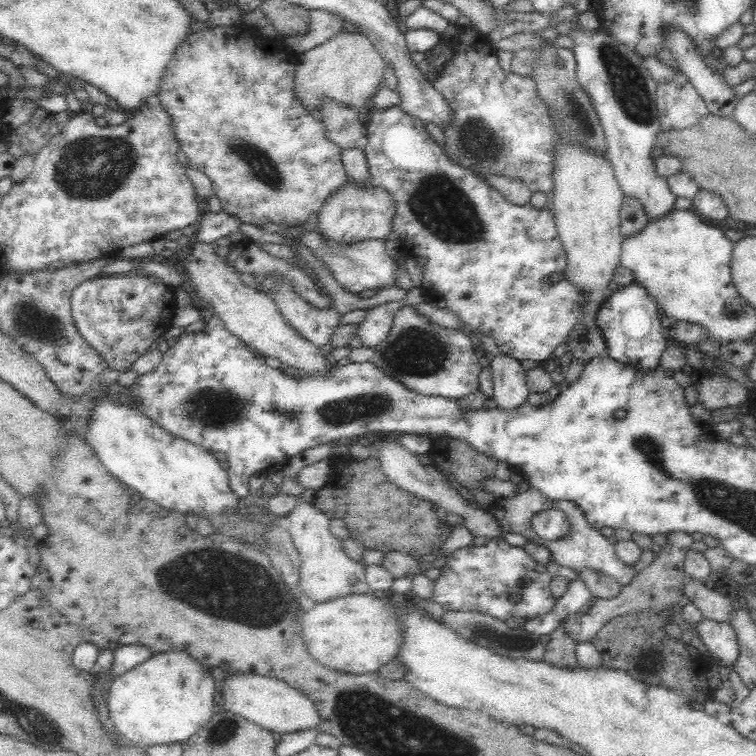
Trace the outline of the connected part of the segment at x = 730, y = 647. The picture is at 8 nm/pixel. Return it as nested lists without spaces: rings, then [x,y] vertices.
[[[703,619],[698,625],[690,626],[690,630],[699,635],[711,655],[720,659],[724,666],[732,668],[738,661],[737,634],[729,622]]]

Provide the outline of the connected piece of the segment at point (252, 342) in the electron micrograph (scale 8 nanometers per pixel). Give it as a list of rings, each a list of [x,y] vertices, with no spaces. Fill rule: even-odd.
[[[195,241],[191,256],[184,266],[194,284],[195,298],[202,302],[202,305],[212,303],[212,309],[222,319],[226,330],[260,356],[276,357],[284,365],[308,372],[311,376],[338,368],[336,361],[327,360],[326,354],[322,353],[320,348],[302,338],[286,322],[276,303],[269,296],[258,292],[256,288],[244,285],[238,279],[238,274],[226,263],[226,259],[212,252],[210,244]]]

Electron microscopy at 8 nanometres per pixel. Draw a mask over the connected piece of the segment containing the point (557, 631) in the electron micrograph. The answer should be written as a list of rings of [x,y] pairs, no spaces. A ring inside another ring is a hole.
[[[563,624],[556,626],[545,641],[545,656],[543,661],[558,668],[578,668],[575,656],[576,642],[563,629]]]

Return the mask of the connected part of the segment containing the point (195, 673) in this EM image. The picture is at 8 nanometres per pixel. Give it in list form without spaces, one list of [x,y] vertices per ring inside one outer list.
[[[184,651],[153,653],[148,660],[137,664],[112,681],[107,705],[116,732],[124,734],[132,744],[144,749],[188,740],[214,716],[217,677],[218,673],[208,663],[194,659]]]

